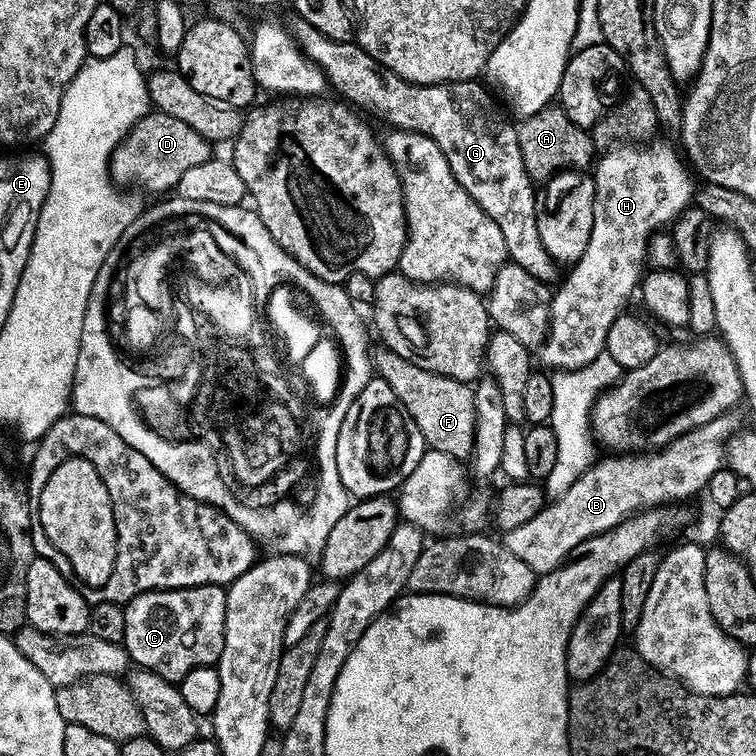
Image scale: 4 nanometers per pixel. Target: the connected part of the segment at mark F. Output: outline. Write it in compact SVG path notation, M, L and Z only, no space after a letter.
M387 350L375 353L374 372L386 382L386 386L390 386L390 390L394 390L398 402L402 402L410 418L414 418L414 426L418 426L428 448L450 454L461 462L471 457L476 433L474 388L471 383L422 370L422 366L414 366L414 362L406 362L406 358Z

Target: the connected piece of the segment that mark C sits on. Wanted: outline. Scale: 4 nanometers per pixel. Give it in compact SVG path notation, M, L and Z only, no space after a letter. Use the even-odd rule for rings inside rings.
M199 584L193 588L157 588L155 592L138 592L133 600L123 605L126 614L126 634L124 635L124 649L128 651L128 659L137 669L146 672L157 672L162 678L178 682L182 678L186 678L186 674L190 674L190 670L194 670L198 666L206 666L211 668L219 665L220 655L222 654L222 646L224 645L224 631L226 630L226 598L227 591L218 584Z

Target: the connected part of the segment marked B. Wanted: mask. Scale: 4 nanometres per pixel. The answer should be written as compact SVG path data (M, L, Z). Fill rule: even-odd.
M729 410L717 420L682 434L666 448L652 450L647 454L608 454L605 455L605 460L597 459L591 468L587 468L581 474L578 482L574 482L574 486L566 490L566 494L545 503L544 509L534 514L530 522L522 522L522 526L514 526L514 530L503 533L502 543L506 546L506 550L510 550L510 554L526 562L530 570L543 574L565 563L575 548L586 542L586 538L610 531L629 516L635 516L641 510L668 506L673 502L684 502L687 496L692 496L695 492L703 493L710 478L725 463L726 445L731 440L732 434L741 431L742 424L738 413L739 411Z

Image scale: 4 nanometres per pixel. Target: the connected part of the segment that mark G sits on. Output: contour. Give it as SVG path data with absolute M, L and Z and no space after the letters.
M293 15L291 19L286 24L288 32L297 47L324 72L331 91L336 91L335 95L341 101L357 109L373 108L386 123L392 124L388 126L393 129L417 132L433 140L438 150L446 154L446 162L450 162L450 170L466 194L470 194L470 198L474 198L474 202L478 202L478 206L498 222L498 230L502 230L502 238L506 238L508 260L522 266L526 274L552 282L558 265L552 253L542 246L542 238L538 238L536 192L532 189L535 188L534 181L524 169L517 125L506 115L497 97L476 80L459 80L453 84L412 84L394 74L394 70L379 64L359 44L328 40L326 34L314 30L306 18Z

